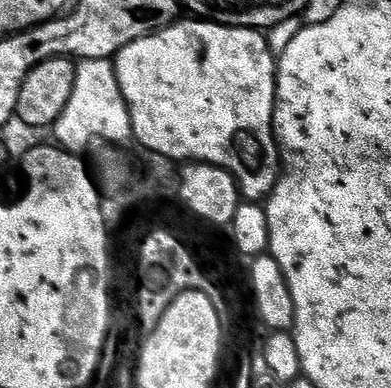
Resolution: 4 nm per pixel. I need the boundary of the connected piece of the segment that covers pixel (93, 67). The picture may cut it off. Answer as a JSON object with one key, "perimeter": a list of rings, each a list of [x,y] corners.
{"perimeter":[[[82,59],[76,63],[74,93],[70,93],[70,102],[66,109],[62,109],[62,117],[58,117],[50,131],[56,134],[55,142],[59,146],[73,153],[84,153],[99,139],[104,145],[124,145],[127,139],[133,138],[130,109],[122,95],[112,59]]]}

